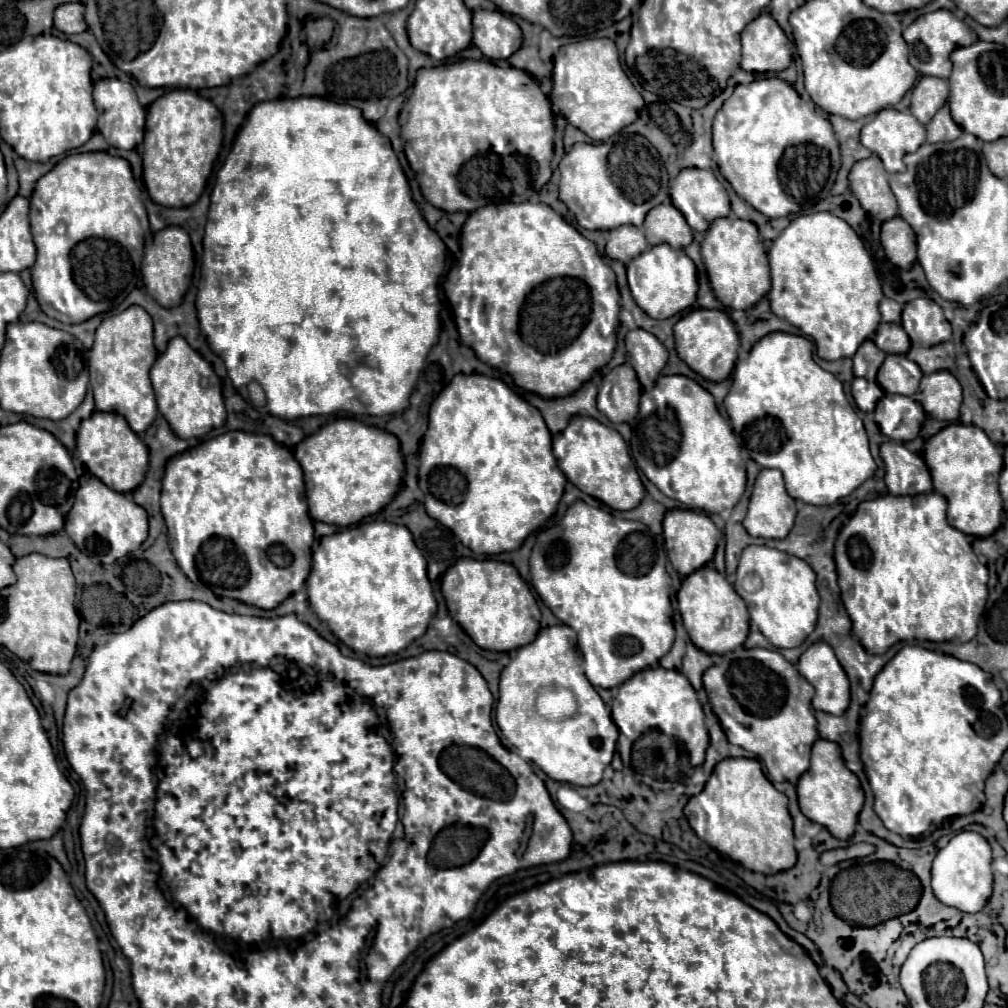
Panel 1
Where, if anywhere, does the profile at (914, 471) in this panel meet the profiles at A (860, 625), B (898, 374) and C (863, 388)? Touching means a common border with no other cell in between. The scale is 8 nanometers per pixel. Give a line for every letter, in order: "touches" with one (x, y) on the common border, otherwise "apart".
A: touches (909, 495)
B: apart
C: apart

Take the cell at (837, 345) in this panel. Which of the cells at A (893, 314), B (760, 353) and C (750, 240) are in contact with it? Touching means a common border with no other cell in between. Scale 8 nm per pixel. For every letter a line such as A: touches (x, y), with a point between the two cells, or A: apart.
A: touches (879, 310)
B: touches (810, 339)
C: touches (769, 270)

